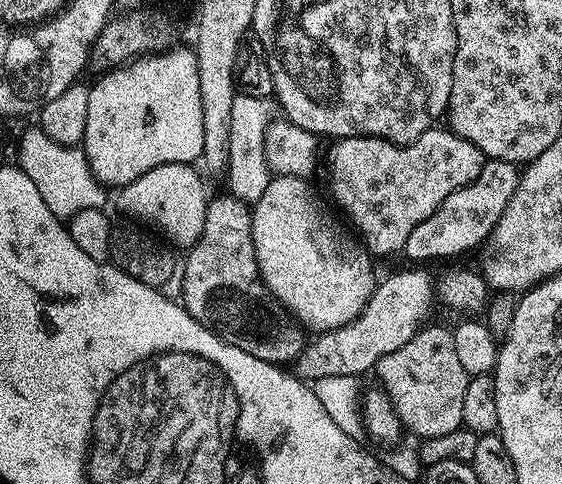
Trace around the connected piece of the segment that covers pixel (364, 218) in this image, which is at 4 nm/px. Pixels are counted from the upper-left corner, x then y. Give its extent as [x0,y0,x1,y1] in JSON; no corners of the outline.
[329,128,487,255]

